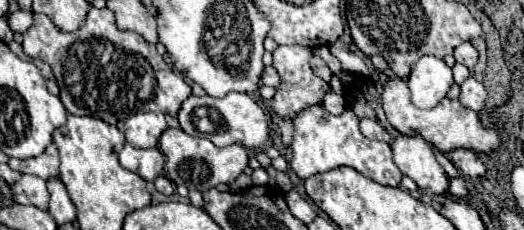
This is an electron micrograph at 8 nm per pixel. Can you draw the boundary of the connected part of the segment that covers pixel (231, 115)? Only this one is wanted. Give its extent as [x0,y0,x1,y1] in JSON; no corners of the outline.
[179,93,269,149]

